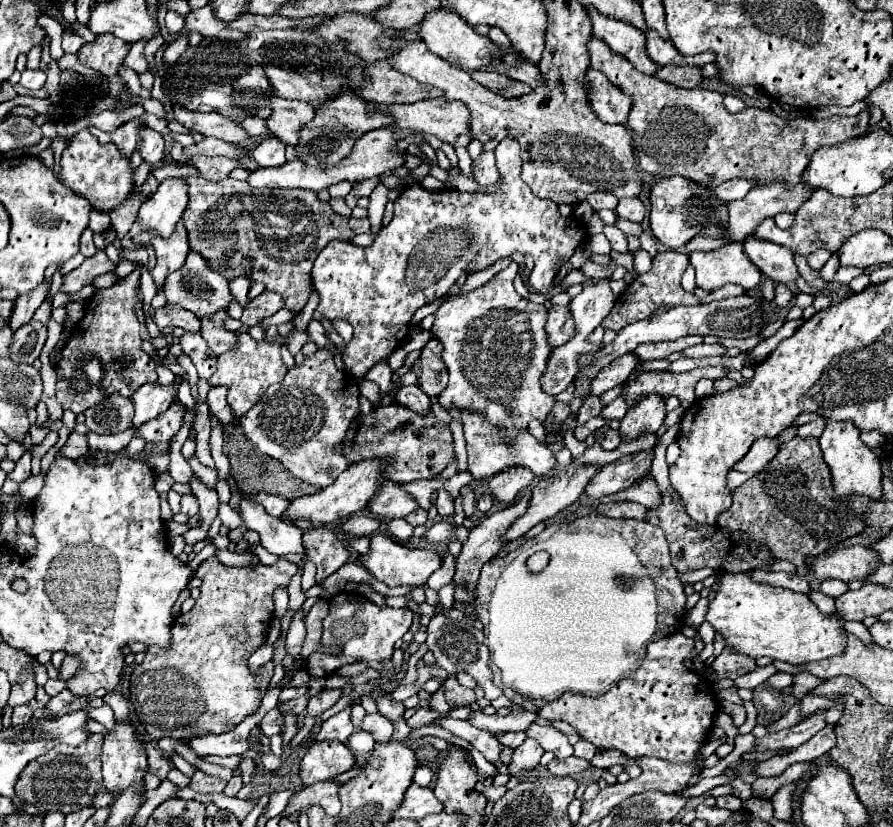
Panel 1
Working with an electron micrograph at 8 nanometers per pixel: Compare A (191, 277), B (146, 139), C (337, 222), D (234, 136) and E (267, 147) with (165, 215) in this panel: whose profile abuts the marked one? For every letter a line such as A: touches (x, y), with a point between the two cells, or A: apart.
A: apart
B: apart
C: touches (188, 198)
D: apart
E: apart

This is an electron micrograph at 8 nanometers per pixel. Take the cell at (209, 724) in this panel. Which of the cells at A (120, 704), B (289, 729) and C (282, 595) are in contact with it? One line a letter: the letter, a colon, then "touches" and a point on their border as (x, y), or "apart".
A: touches (130, 707)
B: apart
C: touches (273, 599)

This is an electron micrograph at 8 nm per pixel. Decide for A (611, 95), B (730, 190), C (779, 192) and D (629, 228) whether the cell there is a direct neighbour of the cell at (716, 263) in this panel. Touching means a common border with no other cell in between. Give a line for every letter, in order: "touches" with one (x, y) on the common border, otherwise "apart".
A: apart
B: apart
C: touches (735, 241)
D: apart

